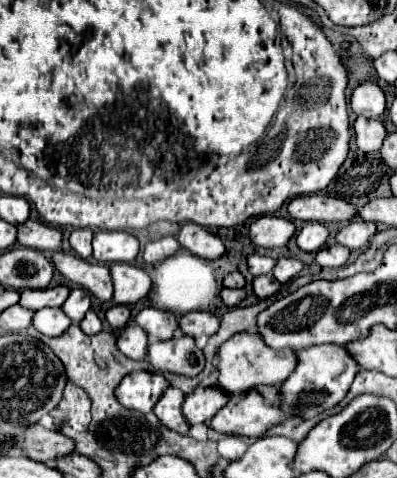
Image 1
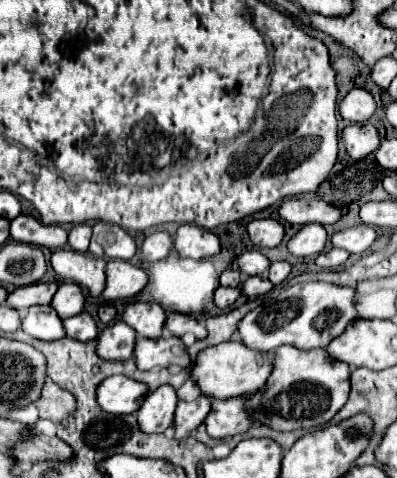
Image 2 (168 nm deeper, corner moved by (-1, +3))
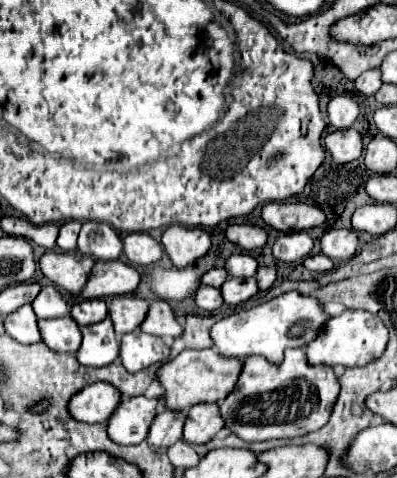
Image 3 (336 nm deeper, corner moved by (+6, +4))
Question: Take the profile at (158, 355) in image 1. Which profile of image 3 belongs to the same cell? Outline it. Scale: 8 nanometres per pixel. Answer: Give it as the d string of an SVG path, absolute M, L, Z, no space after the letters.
M141 330L129 332L121 336L121 352L119 358L127 372L139 372L145 370L157 362L169 360L169 346L151 334L145 334Z

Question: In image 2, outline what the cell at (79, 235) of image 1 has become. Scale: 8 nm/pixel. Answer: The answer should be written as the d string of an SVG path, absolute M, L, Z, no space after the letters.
M82 223L82 225L74 225L68 233L68 245L74 249L74 251L80 251L80 253L86 253L88 251L88 241L90 241L90 235L92 235L92 227Z

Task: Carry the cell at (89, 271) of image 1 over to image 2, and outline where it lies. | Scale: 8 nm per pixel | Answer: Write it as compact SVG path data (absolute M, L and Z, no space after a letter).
M68 247L56 249L50 257L52 269L66 281L72 281L80 287L86 287L92 297L100 295L104 289L104 269L106 263L88 253L78 253Z

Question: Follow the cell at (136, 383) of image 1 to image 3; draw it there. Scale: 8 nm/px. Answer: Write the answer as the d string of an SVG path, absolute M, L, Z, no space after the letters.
M89 384L69 400L69 410L75 420L107 422L113 408L121 402L121 392L113 384Z

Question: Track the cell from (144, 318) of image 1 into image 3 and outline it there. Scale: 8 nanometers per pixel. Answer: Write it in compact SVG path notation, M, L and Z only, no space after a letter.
M117 296L109 304L109 318L113 320L117 336L127 332L135 332L141 328L141 320L145 320L145 312L149 310L149 302L137 296Z

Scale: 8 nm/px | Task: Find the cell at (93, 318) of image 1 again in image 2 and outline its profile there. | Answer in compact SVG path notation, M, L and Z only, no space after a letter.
M82 311L82 313L74 315L74 317L64 319L62 325L64 325L66 337L76 339L76 341L84 341L84 343L96 339L96 333L98 333L96 321L86 311Z

